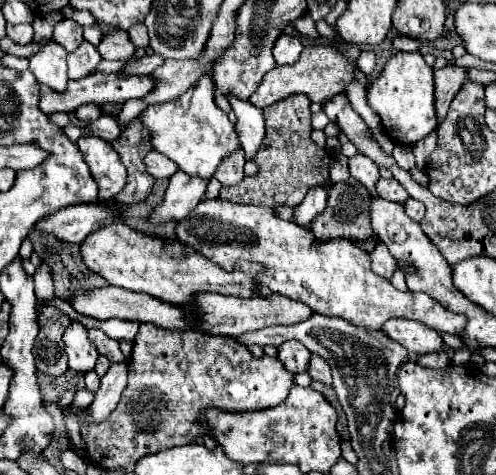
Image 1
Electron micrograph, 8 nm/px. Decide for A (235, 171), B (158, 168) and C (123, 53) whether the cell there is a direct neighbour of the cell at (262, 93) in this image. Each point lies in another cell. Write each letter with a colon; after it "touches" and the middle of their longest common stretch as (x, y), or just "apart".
A: apart
B: apart
C: apart

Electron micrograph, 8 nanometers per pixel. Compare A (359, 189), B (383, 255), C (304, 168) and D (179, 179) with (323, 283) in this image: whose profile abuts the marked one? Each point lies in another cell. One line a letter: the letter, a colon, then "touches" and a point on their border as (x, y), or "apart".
A: touches (327, 239)
B: touches (374, 271)
C: touches (246, 203)
D: touches (192, 211)

